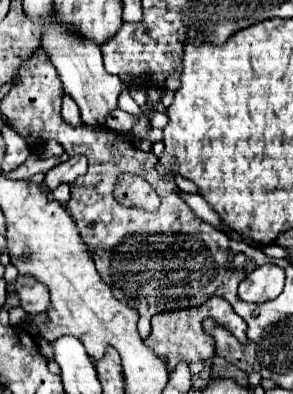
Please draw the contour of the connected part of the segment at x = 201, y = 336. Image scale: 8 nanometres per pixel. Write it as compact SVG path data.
M199 306L199 308L187 308L187 310L173 310L173 312L161 312L153 316L151 324L153 330L145 344L165 362L167 370L171 372L179 362L187 362L191 374L199 374L203 370L203 364L215 354L215 340L203 330L201 322L207 318L209 312Z

